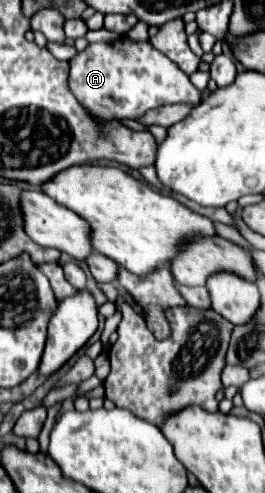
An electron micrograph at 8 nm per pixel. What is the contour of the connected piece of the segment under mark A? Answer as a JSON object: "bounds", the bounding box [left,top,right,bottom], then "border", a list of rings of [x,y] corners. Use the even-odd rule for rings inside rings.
{"bounds":[69,38,203,120],"border":[[[121,38],[115,42],[91,44],[87,50],[77,52],[69,64],[71,64],[71,74],[69,74],[71,92],[99,120],[137,118],[137,116],[143,116],[147,110],[153,110],[165,104],[193,104],[195,106],[203,98],[203,94],[189,82],[189,76],[183,70],[179,70],[175,62],[171,62],[167,56],[155,50],[151,42],[133,42],[129,38]]]}

